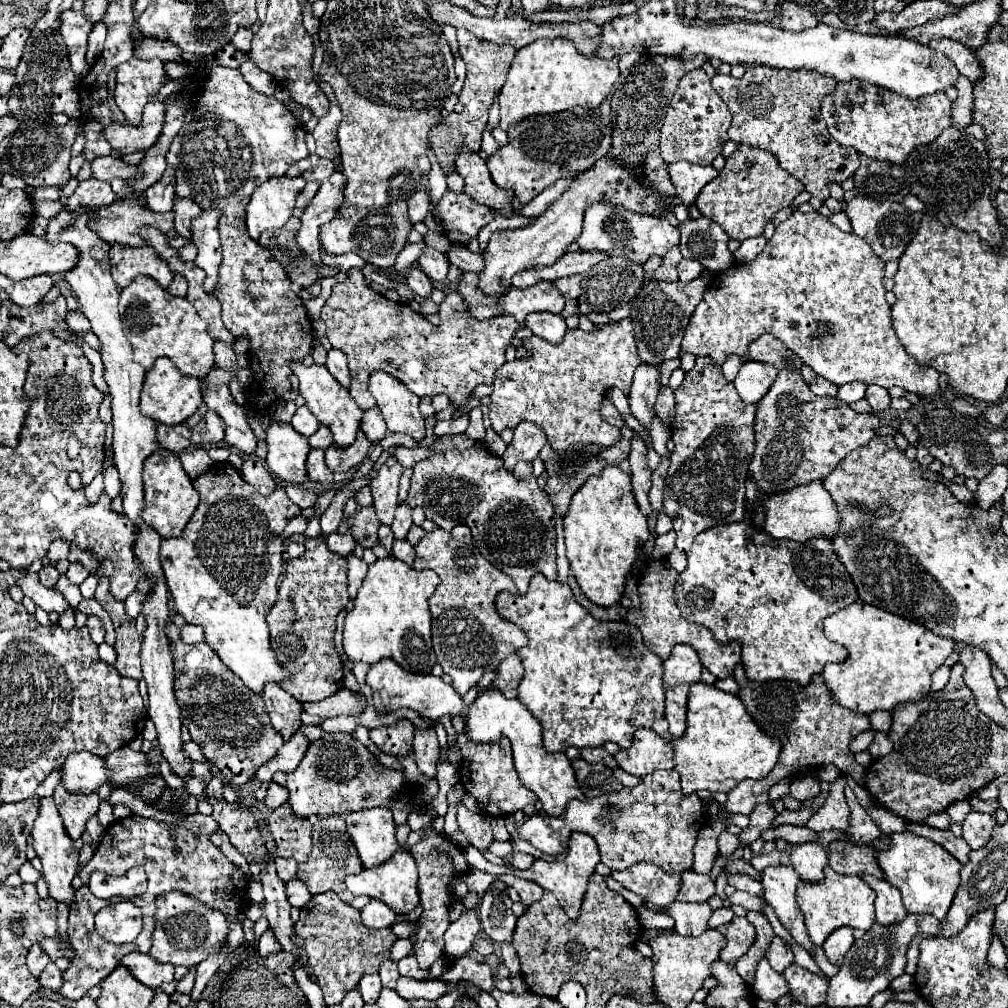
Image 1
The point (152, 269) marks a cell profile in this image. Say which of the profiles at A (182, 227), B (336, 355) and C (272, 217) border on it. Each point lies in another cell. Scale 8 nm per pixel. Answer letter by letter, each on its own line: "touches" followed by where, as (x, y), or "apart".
A: apart
B: apart
C: apart

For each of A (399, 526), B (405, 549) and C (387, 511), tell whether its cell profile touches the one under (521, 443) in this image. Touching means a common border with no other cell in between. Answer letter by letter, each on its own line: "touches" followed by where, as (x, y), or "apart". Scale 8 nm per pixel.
A: apart
B: apart
C: apart

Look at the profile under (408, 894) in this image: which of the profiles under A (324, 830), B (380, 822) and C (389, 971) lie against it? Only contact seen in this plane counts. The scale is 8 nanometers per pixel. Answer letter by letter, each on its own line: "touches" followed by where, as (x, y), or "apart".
A: touches (349, 890)
B: touches (383, 861)
C: apart

